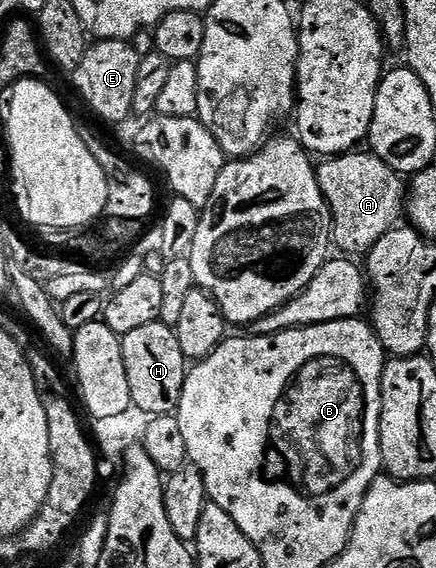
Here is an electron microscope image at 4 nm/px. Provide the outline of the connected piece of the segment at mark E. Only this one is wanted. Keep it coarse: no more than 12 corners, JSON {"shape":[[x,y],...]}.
{"shape":[[97,40],[71,78],[105,122],[133,114],[141,58]]}

